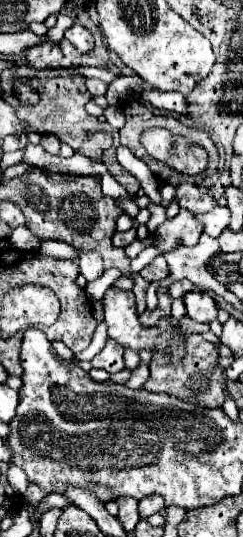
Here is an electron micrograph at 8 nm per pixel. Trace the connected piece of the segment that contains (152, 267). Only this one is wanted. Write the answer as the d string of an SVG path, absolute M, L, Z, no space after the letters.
M157 256L155 260L151 260L141 272L139 272L147 282L157 282L169 276L169 264L165 262L163 256Z

